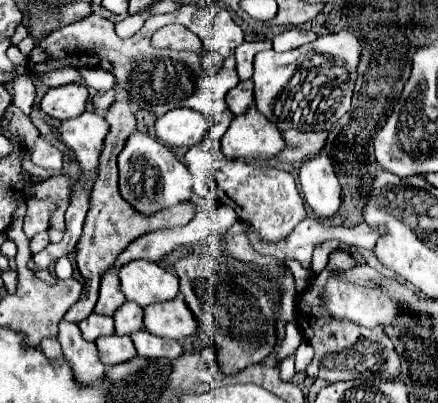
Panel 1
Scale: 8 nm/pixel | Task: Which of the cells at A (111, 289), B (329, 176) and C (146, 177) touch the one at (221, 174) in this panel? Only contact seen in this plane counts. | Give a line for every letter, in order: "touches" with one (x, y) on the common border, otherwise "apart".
A: apart
B: touches (301, 194)
C: touches (188, 168)

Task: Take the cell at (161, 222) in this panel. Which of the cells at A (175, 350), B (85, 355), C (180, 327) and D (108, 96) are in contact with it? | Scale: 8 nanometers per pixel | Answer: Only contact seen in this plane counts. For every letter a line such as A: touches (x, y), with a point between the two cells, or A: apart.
A: apart
B: touches (70, 322)
C: apart
D: touches (109, 105)

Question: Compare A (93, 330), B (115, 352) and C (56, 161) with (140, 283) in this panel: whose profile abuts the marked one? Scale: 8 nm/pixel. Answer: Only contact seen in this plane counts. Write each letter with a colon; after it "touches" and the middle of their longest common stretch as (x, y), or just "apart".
A: apart
B: apart
C: apart

